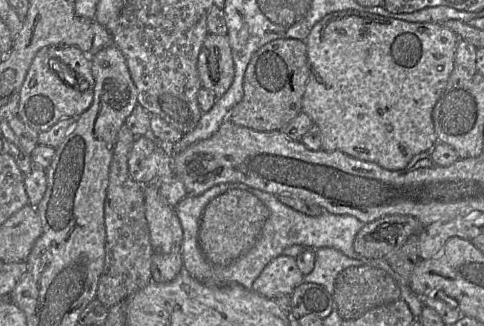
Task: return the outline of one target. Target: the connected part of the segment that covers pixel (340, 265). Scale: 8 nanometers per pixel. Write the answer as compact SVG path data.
M333 248L315 249L315 265L313 270L304 275L304 281L323 286L329 294L334 292L334 284L340 272L350 266L364 265L357 258L350 258Z

